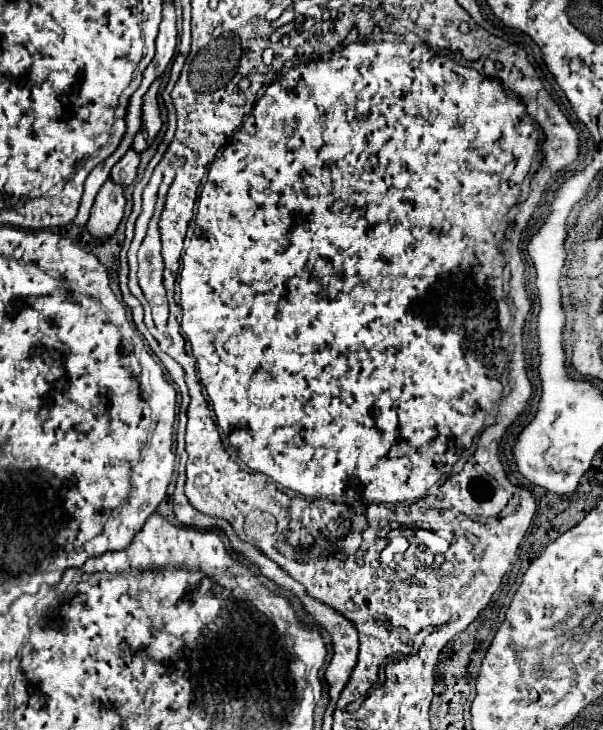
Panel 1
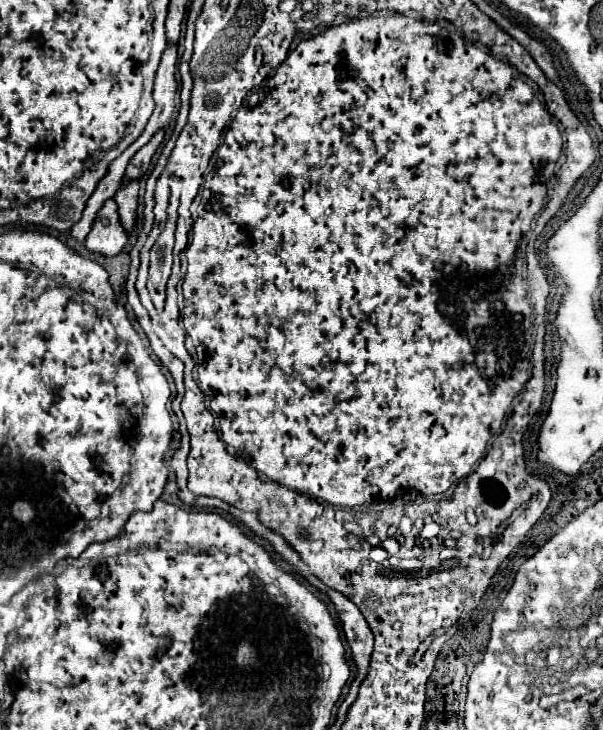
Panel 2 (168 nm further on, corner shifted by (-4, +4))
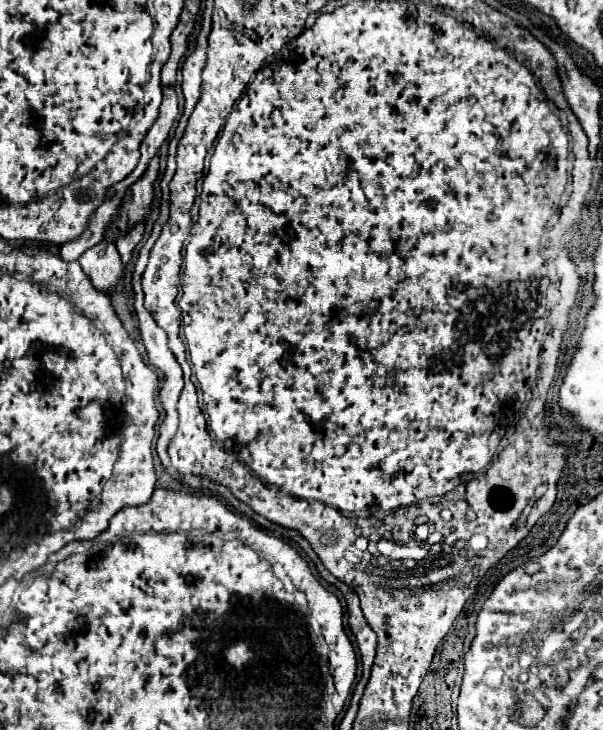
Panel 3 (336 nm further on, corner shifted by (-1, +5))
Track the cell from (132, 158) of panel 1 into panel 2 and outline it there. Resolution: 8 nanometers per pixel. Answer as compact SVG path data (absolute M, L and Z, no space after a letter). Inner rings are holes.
M129 180L129 184L121 186L115 194L115 202L119 206L119 218L127 232L135 226L135 210L137 210L137 194L139 194L139 180Z

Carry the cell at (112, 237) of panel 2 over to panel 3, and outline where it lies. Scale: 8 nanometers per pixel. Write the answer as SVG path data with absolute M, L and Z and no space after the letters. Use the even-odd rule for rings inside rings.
M98 243L80 257L84 273L90 277L92 285L108 295L122 275L122 263L118 261L118 251L114 243Z

